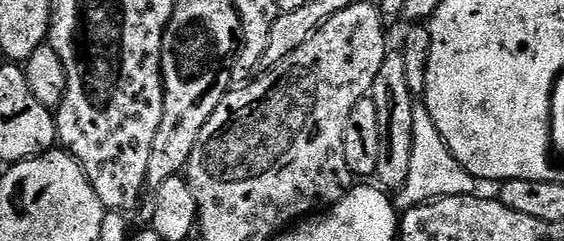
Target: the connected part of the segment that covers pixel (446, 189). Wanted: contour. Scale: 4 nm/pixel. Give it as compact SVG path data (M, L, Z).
M423 106L414 107L414 134L412 135L412 153L410 154L410 174L403 188L395 193L394 203L397 209L407 210L426 204L430 200L440 200L444 196L466 196L477 191L478 181L457 162L446 142L434 126Z

